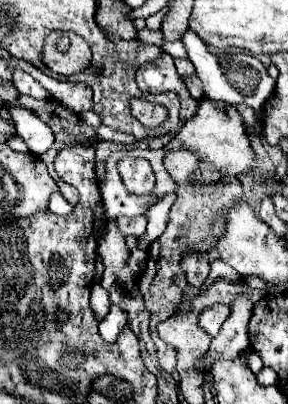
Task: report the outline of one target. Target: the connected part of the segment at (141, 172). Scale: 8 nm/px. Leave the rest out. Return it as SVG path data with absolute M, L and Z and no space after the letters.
M126 157L118 163L118 171L124 179L124 185L128 191L132 193L148 193L154 185L154 173L152 167L148 165L148 161L140 159L140 157Z

